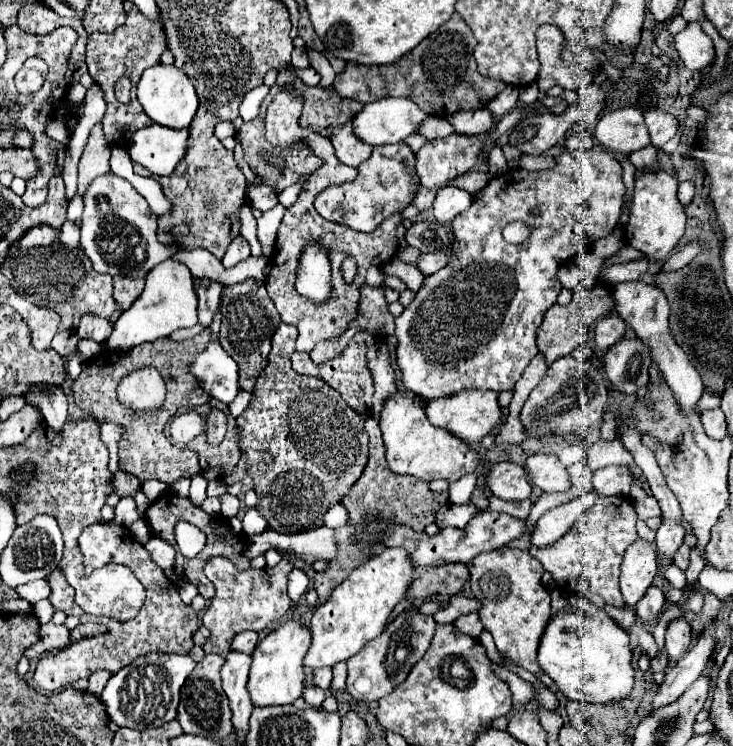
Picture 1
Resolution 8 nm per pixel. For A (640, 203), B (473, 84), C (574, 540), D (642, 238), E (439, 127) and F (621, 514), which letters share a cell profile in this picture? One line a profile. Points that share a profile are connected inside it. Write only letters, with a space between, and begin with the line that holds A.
A D
B
C F
E

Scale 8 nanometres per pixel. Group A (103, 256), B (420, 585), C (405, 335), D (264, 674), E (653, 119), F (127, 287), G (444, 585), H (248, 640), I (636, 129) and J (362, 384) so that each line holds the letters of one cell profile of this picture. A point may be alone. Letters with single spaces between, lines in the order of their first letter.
A
B G
C
D
E
F
H
I
J

